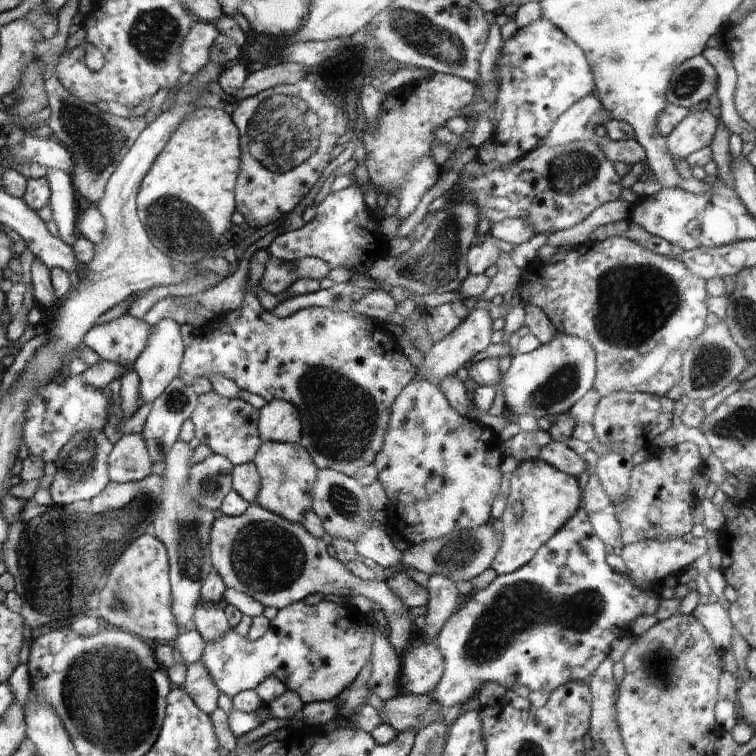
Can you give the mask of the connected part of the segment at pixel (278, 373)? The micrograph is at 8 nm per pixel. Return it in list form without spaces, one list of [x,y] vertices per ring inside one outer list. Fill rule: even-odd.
[[[245,292],[244,300],[240,308],[230,311],[223,318],[221,323],[218,323],[216,328],[196,328],[193,330],[193,339],[190,346],[185,348],[181,372],[179,377],[182,377],[189,385],[193,383],[196,377],[208,377],[209,374],[220,373],[228,378],[234,380],[239,389],[248,391],[250,394],[258,395],[264,398],[266,402],[280,399],[294,405],[301,413],[302,434],[299,442],[308,451],[312,457],[314,464],[319,469],[332,469],[346,476],[352,477],[362,466],[372,464],[374,456],[381,452],[382,440],[386,434],[386,426],[388,426],[391,406],[402,389],[416,376],[418,376],[418,369],[414,367],[408,357],[406,357],[394,336],[384,330],[384,326],[379,324],[376,320],[358,314],[352,314],[338,309],[324,308],[324,307],[306,307],[294,312],[286,318],[275,317],[270,311],[267,311],[260,305],[256,292]]]

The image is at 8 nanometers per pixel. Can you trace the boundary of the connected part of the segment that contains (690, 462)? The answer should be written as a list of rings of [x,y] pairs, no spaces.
[[[693,442],[659,450],[648,461],[635,465],[631,472],[627,499],[611,508],[621,526],[624,545],[640,541],[666,542],[682,539],[695,525],[692,508],[698,504],[692,490],[692,478],[704,466],[699,448]]]

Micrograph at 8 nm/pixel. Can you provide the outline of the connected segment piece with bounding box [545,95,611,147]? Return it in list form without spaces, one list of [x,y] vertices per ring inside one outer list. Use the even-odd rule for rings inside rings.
[[[594,95],[577,100],[554,122],[545,138],[549,147],[565,145],[572,141],[595,138],[595,127],[611,119],[606,107]]]

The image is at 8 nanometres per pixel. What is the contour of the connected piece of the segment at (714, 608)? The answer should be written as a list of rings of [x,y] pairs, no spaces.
[[[723,602],[701,604],[694,609],[693,615],[708,631],[713,645],[727,652],[732,648],[733,624],[729,612],[722,607]]]

